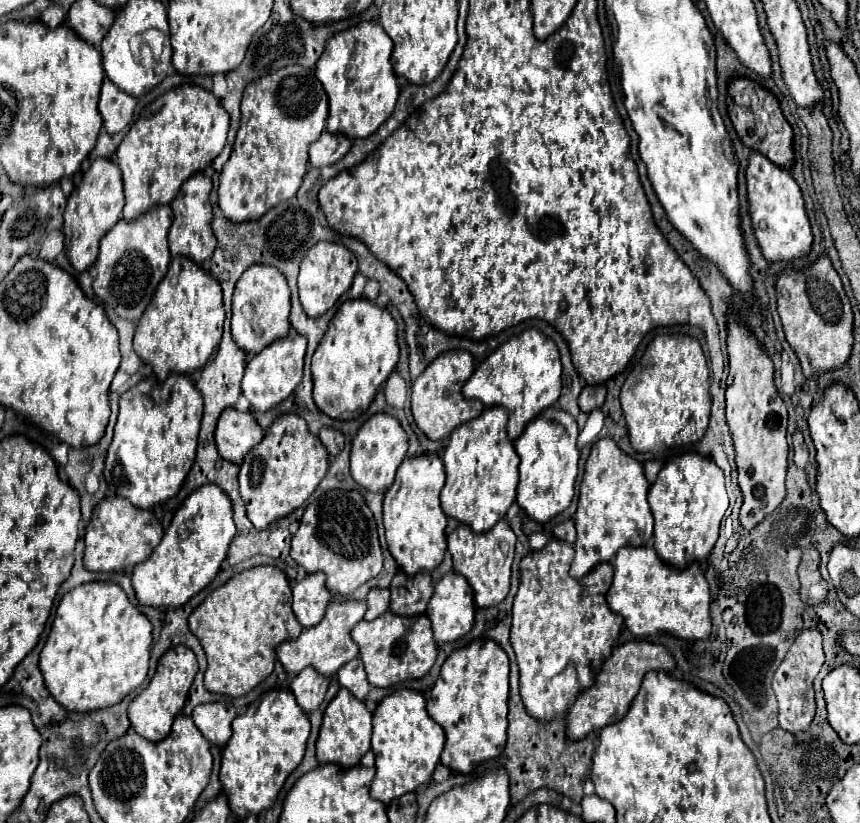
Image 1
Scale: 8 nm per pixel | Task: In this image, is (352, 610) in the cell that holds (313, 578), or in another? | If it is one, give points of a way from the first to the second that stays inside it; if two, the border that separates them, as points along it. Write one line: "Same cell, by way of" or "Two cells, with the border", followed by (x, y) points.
Two cells, with the border (303, 628), (313, 627), (314, 625), (320, 623), (320, 621), (324, 618), (326, 607), (331, 603), (331, 600), (333, 598)

